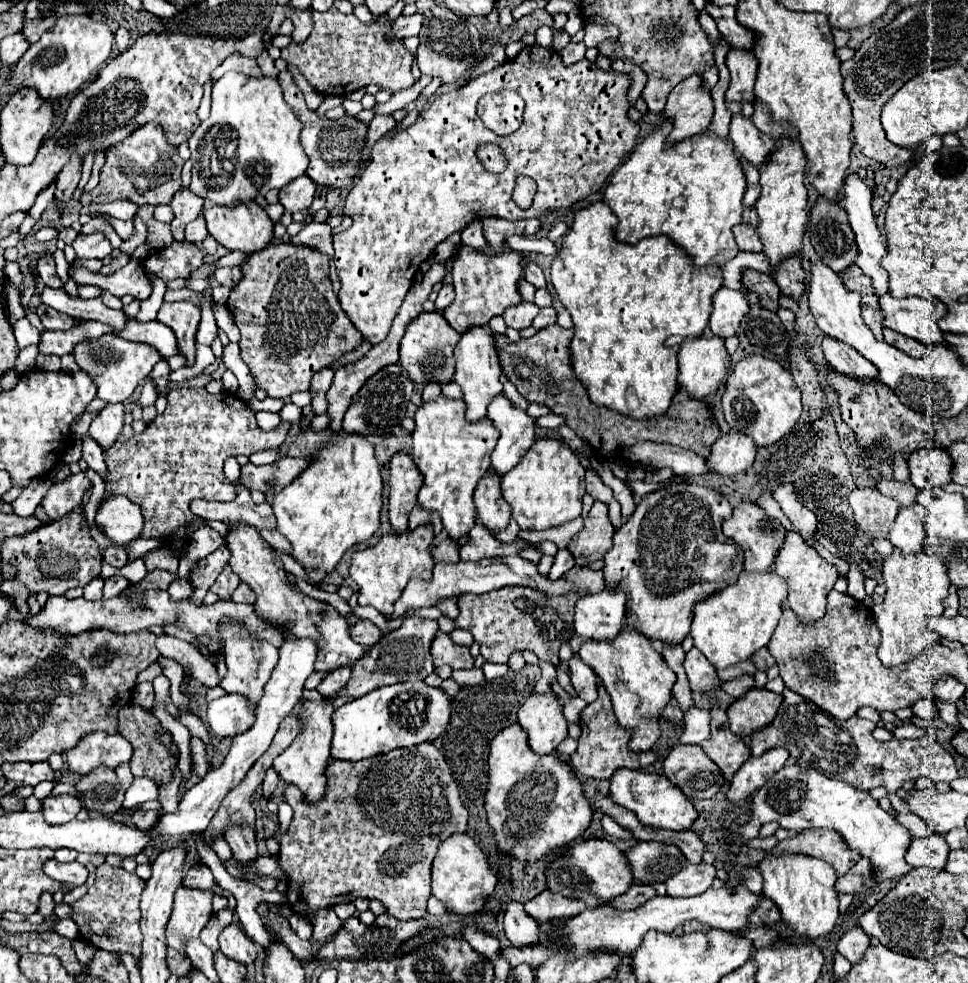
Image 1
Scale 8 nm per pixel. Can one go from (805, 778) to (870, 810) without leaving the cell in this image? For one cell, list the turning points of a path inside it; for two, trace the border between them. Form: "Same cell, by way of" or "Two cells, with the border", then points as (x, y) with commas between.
Same cell, by way of (811, 780), (840, 810)

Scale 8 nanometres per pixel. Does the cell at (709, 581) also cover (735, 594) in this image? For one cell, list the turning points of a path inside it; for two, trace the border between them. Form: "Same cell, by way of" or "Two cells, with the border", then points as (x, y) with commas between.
Two cells, with the border (703, 600), (706, 600), (706, 597), (709, 597), (712, 593), (717, 593), (723, 588), (733, 585), (737, 581), (739, 574)

